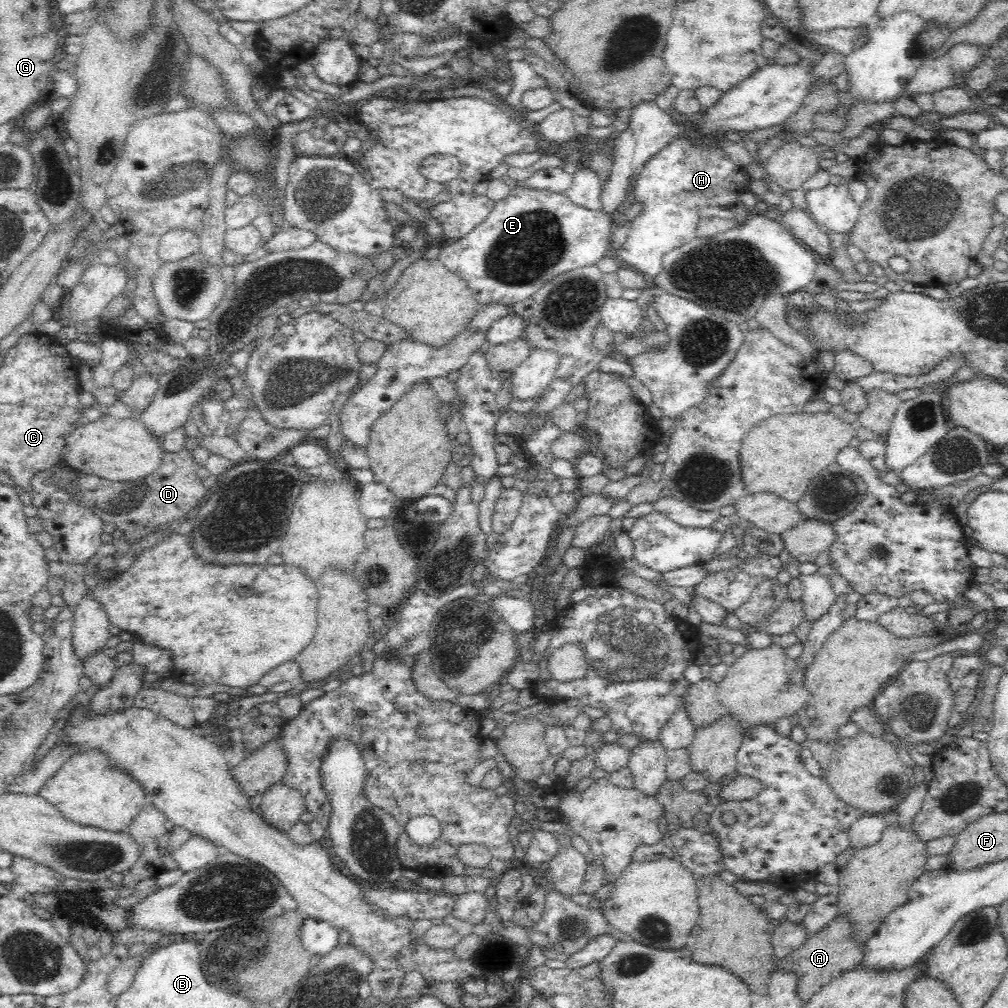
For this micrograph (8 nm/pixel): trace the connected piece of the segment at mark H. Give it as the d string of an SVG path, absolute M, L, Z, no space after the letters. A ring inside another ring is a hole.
M684 136L673 138L645 162L631 186L632 195L642 204L642 210L629 222L631 227L625 243L618 248L612 248L610 254L620 264L636 269L650 282L653 281L663 269L664 254L695 237L698 223L702 219L699 210L708 207L736 206L740 193L750 190L748 187L750 182L751 178L744 168L736 166L718 144L700 146L692 138Z

